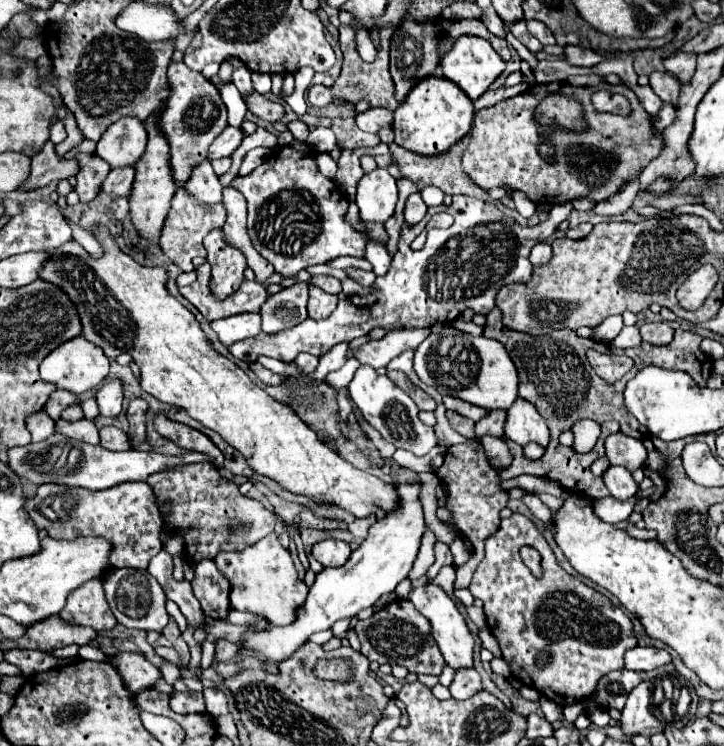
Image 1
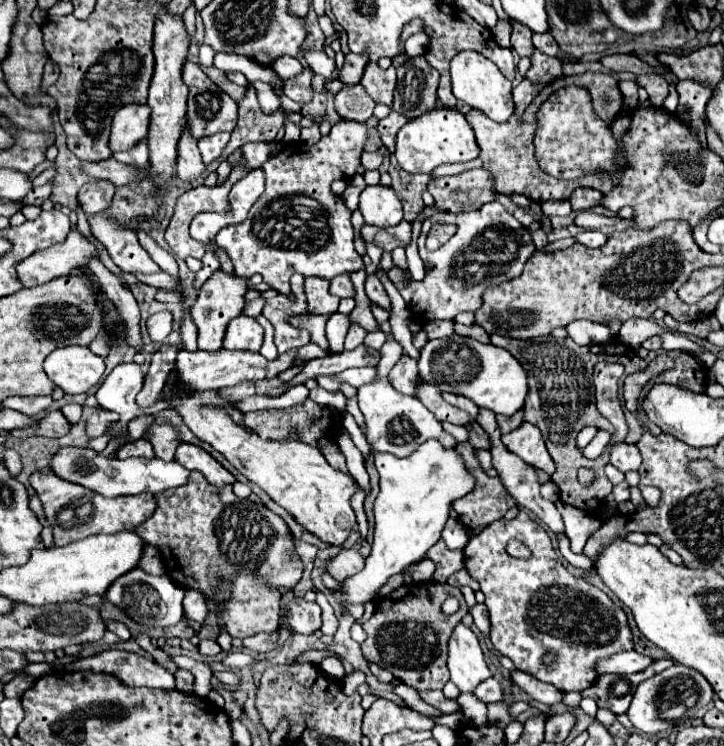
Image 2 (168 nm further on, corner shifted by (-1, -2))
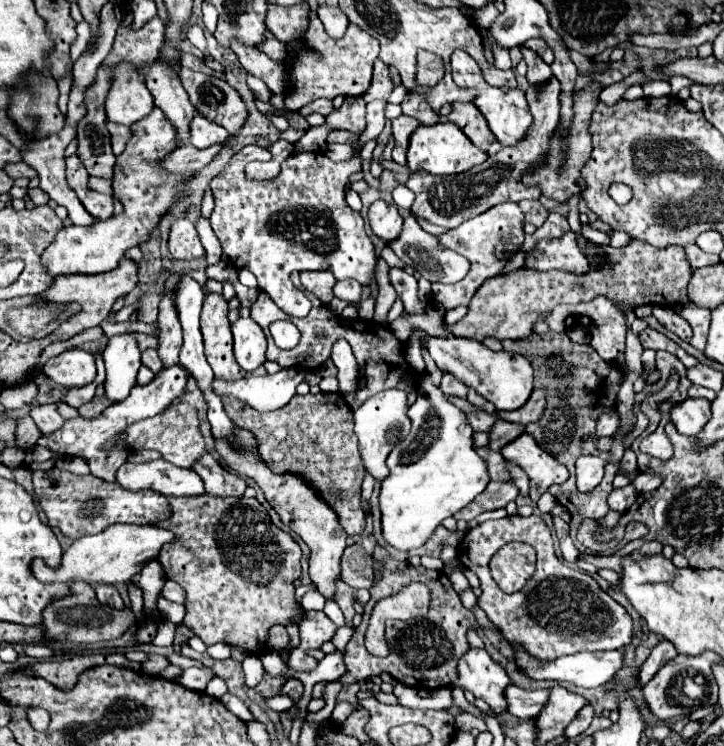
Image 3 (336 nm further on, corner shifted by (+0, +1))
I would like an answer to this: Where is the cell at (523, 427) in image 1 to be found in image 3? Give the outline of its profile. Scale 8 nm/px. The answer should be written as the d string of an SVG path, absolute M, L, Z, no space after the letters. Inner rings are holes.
M528 434L516 438L510 446L502 448L502 456L520 466L530 478L530 498L536 502L552 484L562 484L568 480L568 470L564 464L546 454Z

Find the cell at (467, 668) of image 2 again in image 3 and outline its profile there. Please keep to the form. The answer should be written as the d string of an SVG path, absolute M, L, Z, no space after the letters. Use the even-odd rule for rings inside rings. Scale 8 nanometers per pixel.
M472 648L472 650L468 650L464 654L464 658L462 658L460 666L458 666L458 682L454 682L454 686L470 690L476 698L482 698L496 716L508 712L508 702L506 702L504 692L506 692L506 688L510 684L512 684L512 680L508 678L506 670L500 664L496 664L486 650L476 650L476 648Z

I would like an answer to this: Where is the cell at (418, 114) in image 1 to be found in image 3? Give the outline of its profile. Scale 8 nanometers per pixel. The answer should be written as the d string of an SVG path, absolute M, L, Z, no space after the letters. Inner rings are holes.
M438 122L434 126L420 126L408 146L408 168L412 172L428 172L428 174L460 174L466 172L478 164L482 164L488 158L488 154L480 148L476 148L466 134L452 122Z

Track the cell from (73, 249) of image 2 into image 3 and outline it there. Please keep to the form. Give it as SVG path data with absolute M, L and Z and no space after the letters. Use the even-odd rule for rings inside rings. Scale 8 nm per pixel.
M154 108L146 118L134 122L134 126L130 126L130 132L132 138L126 142L124 152L116 158L112 178L114 196L120 196L124 210L104 222L96 222L84 228L66 226L64 230L60 230L60 234L42 254L42 264L52 276L102 274L114 270L124 252L148 242L150 234L158 228L162 216L174 210L178 200L188 194L188 190L180 190L180 186L190 178L194 178L194 174L174 174L162 166L162 160L178 146L176 144L178 132L166 118L166 114Z

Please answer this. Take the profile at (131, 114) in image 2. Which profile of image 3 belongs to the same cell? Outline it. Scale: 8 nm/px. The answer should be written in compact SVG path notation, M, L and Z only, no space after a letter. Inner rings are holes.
M118 62L112 70L110 92L106 96L106 114L112 122L130 126L136 120L148 116L154 108L142 76L130 62Z

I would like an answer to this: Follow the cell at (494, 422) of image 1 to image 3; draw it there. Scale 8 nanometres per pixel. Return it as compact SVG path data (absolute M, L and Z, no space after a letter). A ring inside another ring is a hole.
M536 388L532 392L530 400L526 402L526 406L522 406L520 410L514 410L514 412L498 412L498 416L508 422L530 424L530 422L538 422L542 418L544 408L546 408L546 392L544 392L544 388Z

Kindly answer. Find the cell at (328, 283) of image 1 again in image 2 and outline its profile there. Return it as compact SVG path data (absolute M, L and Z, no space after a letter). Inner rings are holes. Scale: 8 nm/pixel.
M337 275L337 277L333 277L329 283L331 283L329 291L331 291L333 295L337 295L337 297L353 297L353 295L355 295L353 283L349 281L347 275Z

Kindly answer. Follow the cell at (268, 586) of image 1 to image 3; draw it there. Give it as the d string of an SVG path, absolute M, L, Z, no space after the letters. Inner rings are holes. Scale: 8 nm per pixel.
M306 612L306 618L300 626L302 648L322 648L324 642L330 642L336 634L336 624L324 612Z

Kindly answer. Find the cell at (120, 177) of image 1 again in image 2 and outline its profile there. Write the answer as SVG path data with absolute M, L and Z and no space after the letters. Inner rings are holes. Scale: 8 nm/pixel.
M141 141L135 149L131 149L131 153L115 153L113 157L119 161L119 163L125 163L125 165L131 165L135 167L137 171L145 171L149 167L149 155L147 155L147 143Z

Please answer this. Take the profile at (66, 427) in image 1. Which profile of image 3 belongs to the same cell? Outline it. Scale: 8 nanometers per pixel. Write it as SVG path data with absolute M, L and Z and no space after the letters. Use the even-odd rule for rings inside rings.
M44 404L44 406L34 406L30 410L32 420L36 422L36 426L40 428L42 434L52 434L54 430L62 428L64 418L58 414L56 404Z

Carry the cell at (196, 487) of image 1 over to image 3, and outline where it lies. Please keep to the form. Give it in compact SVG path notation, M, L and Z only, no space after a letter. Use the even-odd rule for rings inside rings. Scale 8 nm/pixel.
M204 494L202 498L168 498L170 500L170 506L172 506L172 516L166 520L166 522L158 522L158 526L162 528L168 528L172 530L174 534L178 534L178 542L176 544L170 544L170 546L164 546L160 556L158 556L158 562L162 564L164 572L166 572L166 578L168 580L174 580L178 582L184 592L186 592L186 618L184 618L184 624L188 628L194 630L194 634L206 644L206 646L212 646L212 644L228 644L228 646L240 646L242 650L254 654L254 656L260 656L264 652L268 652L268 630L274 626L274 624L290 624L290 622L296 622L300 624L302 618L304 618L304 612L296 600L296 594L294 594L294 580L300 576L300 546L292 540L290 534L282 532L280 528L276 528L272 522L270 522L270 516L266 512L266 508L256 500L256 498L246 498L246 506L238 506L234 498L214 498L210 494Z

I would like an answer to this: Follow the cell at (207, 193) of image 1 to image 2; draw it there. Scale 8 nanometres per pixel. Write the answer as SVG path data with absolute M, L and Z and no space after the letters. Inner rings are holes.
M185 131L185 135L179 139L177 177L181 181L193 181L193 179L199 179L203 171L205 171L205 163L197 149L197 141L191 141L191 137L187 137L187 131Z

